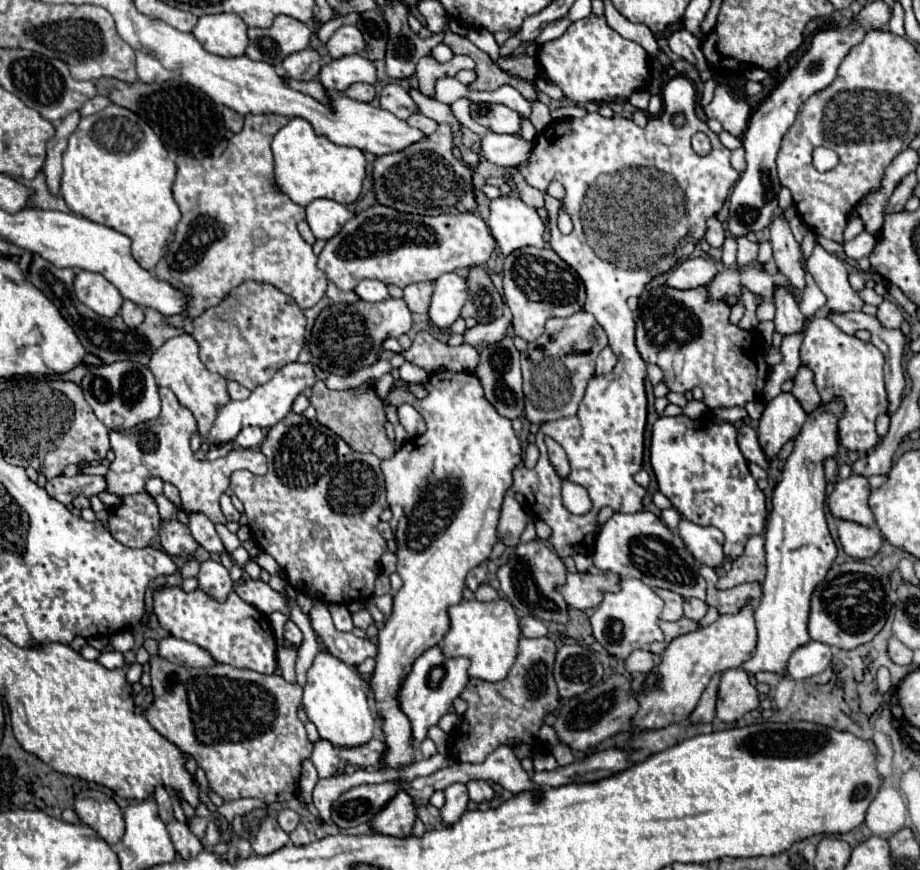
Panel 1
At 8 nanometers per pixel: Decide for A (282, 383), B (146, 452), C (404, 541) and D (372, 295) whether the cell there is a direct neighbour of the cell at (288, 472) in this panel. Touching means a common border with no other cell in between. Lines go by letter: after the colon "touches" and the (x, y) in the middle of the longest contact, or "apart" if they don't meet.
A: touches (279, 421)
B: touches (251, 471)
C: touches (384, 483)
D: apart

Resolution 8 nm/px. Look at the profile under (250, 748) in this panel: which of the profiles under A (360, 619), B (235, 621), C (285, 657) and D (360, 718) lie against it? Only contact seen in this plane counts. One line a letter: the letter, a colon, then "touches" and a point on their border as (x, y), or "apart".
A: apart
B: touches (244, 668)
C: touches (286, 680)
D: touches (302, 695)

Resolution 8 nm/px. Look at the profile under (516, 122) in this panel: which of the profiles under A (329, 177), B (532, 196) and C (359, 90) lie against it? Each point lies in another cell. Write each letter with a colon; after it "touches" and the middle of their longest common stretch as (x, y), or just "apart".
A: apart
B: apart
C: apart

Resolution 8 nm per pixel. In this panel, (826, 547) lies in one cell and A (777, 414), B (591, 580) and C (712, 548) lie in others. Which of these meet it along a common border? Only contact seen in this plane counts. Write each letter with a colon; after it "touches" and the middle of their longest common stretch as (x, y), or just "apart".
A: touches (800, 427)
B: apart
C: apart

